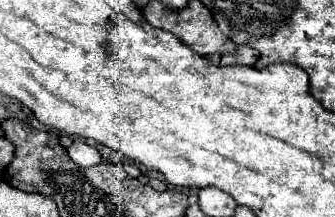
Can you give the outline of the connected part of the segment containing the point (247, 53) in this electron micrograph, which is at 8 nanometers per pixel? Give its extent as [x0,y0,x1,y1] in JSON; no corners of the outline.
[221,47,259,67]

